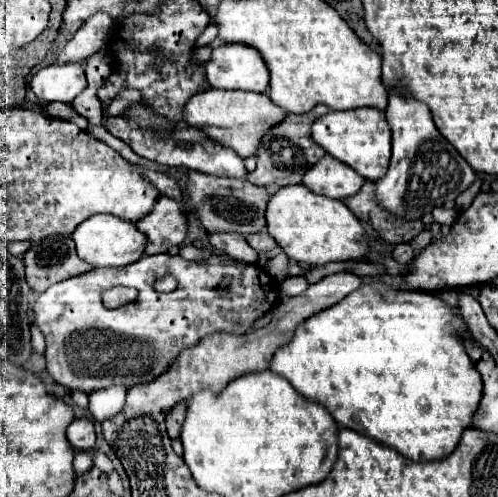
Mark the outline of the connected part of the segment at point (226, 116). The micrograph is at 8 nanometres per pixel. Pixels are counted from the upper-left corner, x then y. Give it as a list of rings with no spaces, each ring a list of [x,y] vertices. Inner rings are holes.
[[[205,89],[205,91],[197,91],[195,95],[191,95],[183,107],[185,123],[203,131],[215,143],[233,149],[243,159],[257,153],[257,141],[261,139],[261,133],[269,131],[285,115],[287,113],[277,109],[277,105],[269,103],[269,97],[265,97],[265,93],[257,95],[251,91]]]

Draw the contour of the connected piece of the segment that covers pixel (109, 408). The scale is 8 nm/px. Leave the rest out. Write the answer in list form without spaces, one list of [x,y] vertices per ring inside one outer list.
[[[113,385],[107,389],[97,389],[89,395],[89,413],[95,421],[103,423],[117,413],[121,413],[125,405],[125,387],[123,385]]]

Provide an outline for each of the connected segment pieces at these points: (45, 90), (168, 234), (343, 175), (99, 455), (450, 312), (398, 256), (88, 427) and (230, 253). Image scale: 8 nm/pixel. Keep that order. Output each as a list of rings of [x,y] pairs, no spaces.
[[[83,63],[43,67],[33,75],[29,85],[39,101],[71,103],[87,87]]]
[[[159,197],[153,211],[135,223],[147,237],[147,255],[157,255],[183,243],[187,233],[185,207],[185,203],[179,205],[169,197]]]
[[[329,155],[309,167],[303,177],[303,185],[307,185],[313,193],[331,199],[353,197],[355,193],[359,193],[363,183],[365,179],[357,171]]]
[[[93,449],[93,465],[95,465],[95,467],[99,467],[101,471],[105,471],[105,473],[109,473],[109,471],[113,469],[113,465],[111,465],[109,457],[107,457],[101,449]]]
[[[369,283],[369,285],[361,285],[361,289],[355,289],[353,293],[349,293],[343,301],[335,303],[329,309],[323,309],[321,313],[311,315],[309,319],[305,319],[303,323],[297,325],[291,341],[283,343],[271,357],[271,365],[269,369],[281,377],[285,377],[299,395],[303,395],[309,401],[315,401],[319,405],[323,405],[333,419],[341,425],[347,427],[359,435],[371,437],[381,445],[387,445],[395,451],[399,451],[403,457],[413,459],[413,461],[431,461],[431,459],[441,459],[445,457],[445,453],[451,453],[463,433],[463,429],[471,427],[471,417],[479,405],[481,399],[481,377],[473,365],[473,361],[469,359],[469,355],[465,353],[463,341],[459,339],[459,333],[467,333],[467,325],[465,321],[461,321],[457,317],[457,309],[451,309],[447,303],[443,303],[441,299],[437,299],[431,293],[425,291],[403,291],[403,289],[393,289],[385,283]]]
[[[399,243],[399,245],[393,247],[391,255],[393,255],[393,259],[395,259],[397,263],[409,263],[409,261],[413,259],[413,249],[411,249],[407,243]]]
[[[75,419],[67,427],[67,439],[75,451],[91,451],[95,447],[95,427],[91,419]]]
[[[229,233],[227,235],[213,235],[213,237],[209,237],[209,241],[219,253],[223,253],[223,255],[235,259],[235,261],[241,261],[245,265],[257,265],[259,263],[257,253],[253,249],[249,249],[247,241],[237,233],[233,233],[233,235],[229,235]]]

